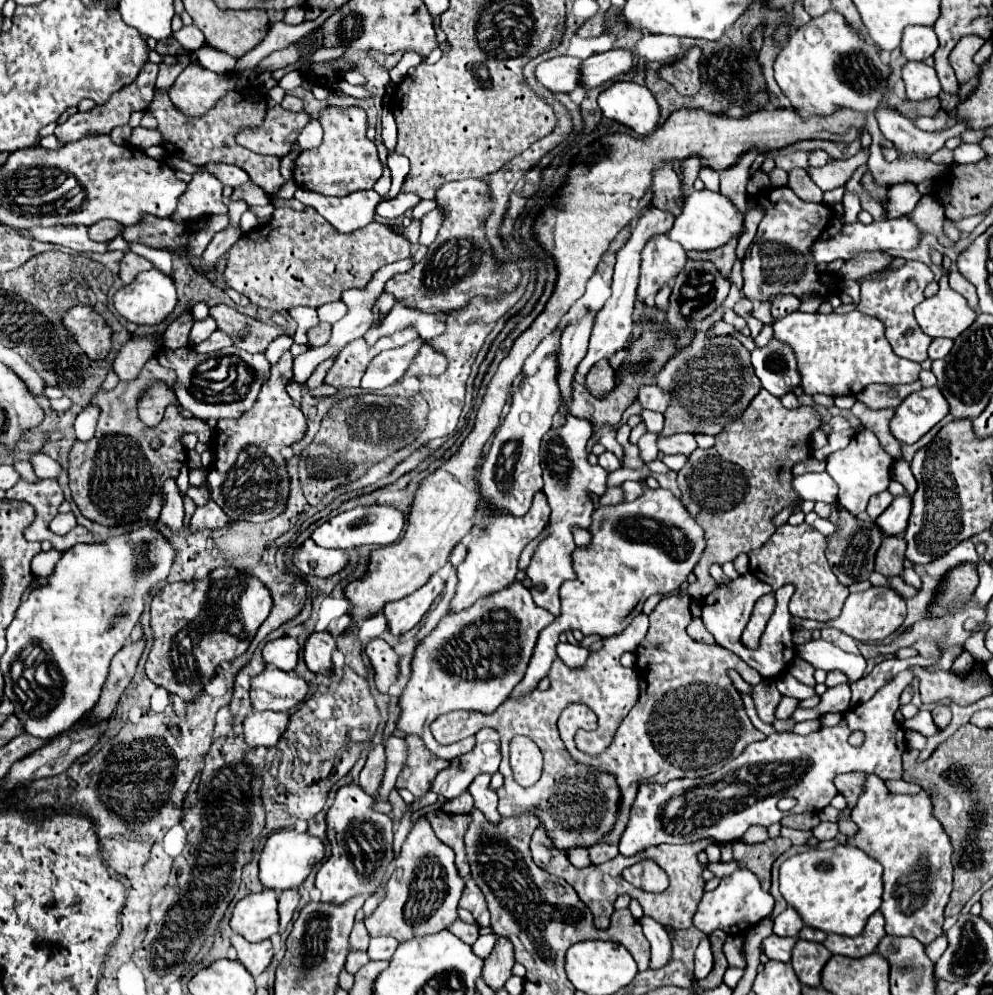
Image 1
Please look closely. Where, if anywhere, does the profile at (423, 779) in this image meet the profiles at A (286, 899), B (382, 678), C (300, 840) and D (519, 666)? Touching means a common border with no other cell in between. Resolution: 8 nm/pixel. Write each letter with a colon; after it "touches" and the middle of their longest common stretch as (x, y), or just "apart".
A: apart
B: apart
C: apart
D: touches (427, 748)

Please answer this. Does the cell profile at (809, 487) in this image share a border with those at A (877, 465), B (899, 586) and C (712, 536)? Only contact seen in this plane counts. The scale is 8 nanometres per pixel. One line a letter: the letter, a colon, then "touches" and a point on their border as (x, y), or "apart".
A: touches (834, 481)
B: apart
C: touches (792, 488)

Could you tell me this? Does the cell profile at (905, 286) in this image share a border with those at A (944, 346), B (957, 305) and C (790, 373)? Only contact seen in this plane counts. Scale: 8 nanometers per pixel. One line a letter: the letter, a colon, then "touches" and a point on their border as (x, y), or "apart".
A: touches (927, 349)
B: touches (919, 324)
C: apart

